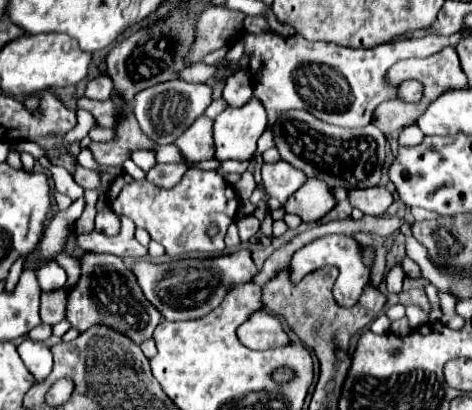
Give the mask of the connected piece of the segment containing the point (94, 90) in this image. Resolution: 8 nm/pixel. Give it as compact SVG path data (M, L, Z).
M98 75L88 81L84 95L93 100L105 101L111 97L112 89L114 89L112 79L106 75Z

